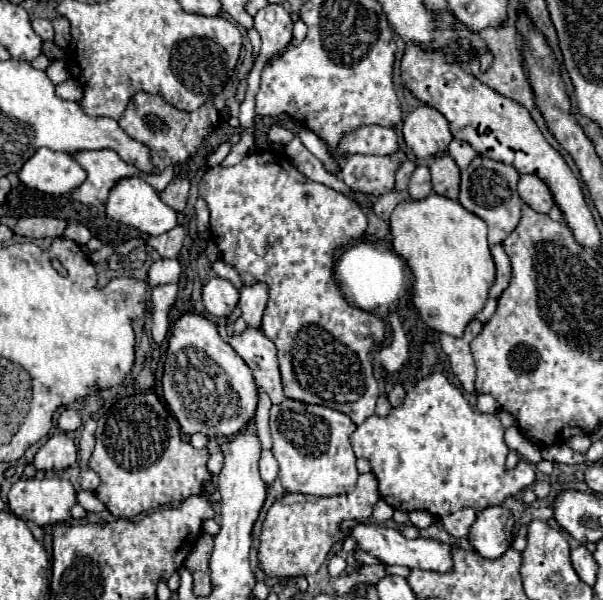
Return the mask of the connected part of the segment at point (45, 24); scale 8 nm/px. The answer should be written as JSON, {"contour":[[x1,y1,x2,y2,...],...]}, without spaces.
{"contour":[[32,19,32,29,44,39,44,41,54,41,54,29,48,19]]}

